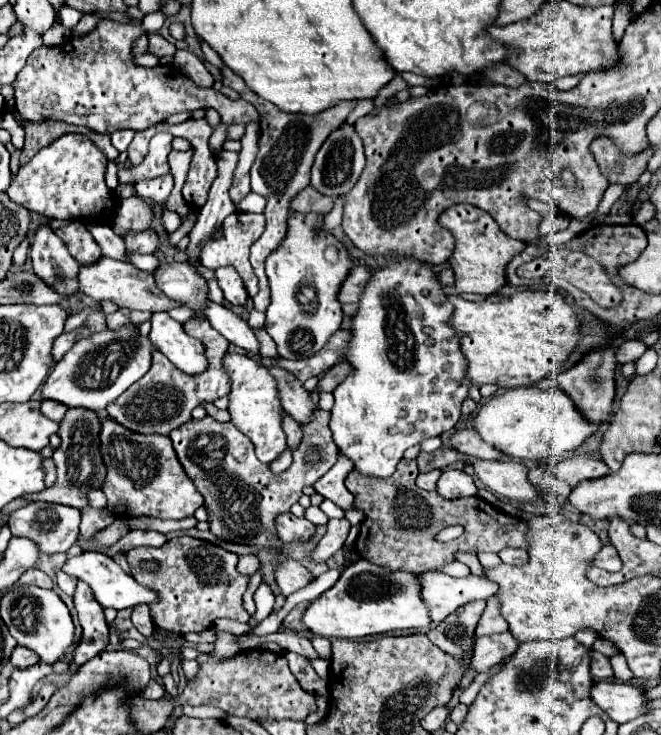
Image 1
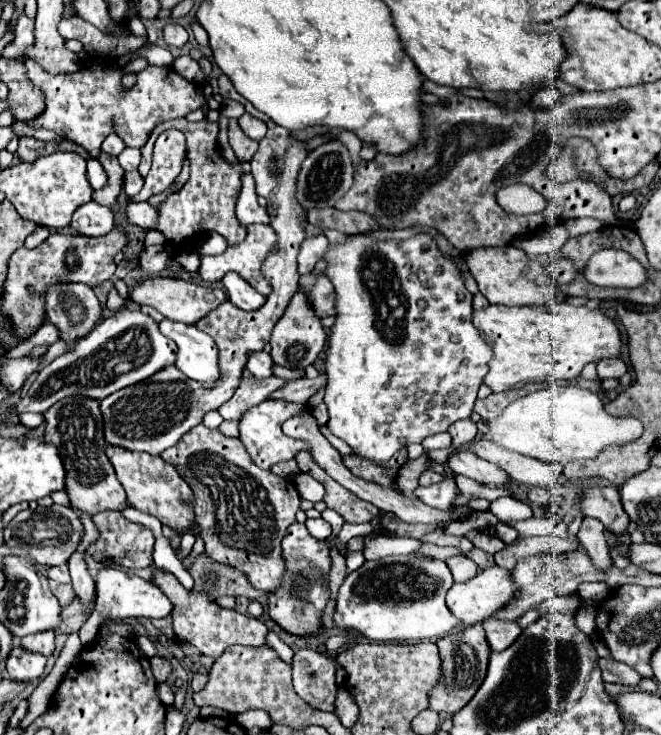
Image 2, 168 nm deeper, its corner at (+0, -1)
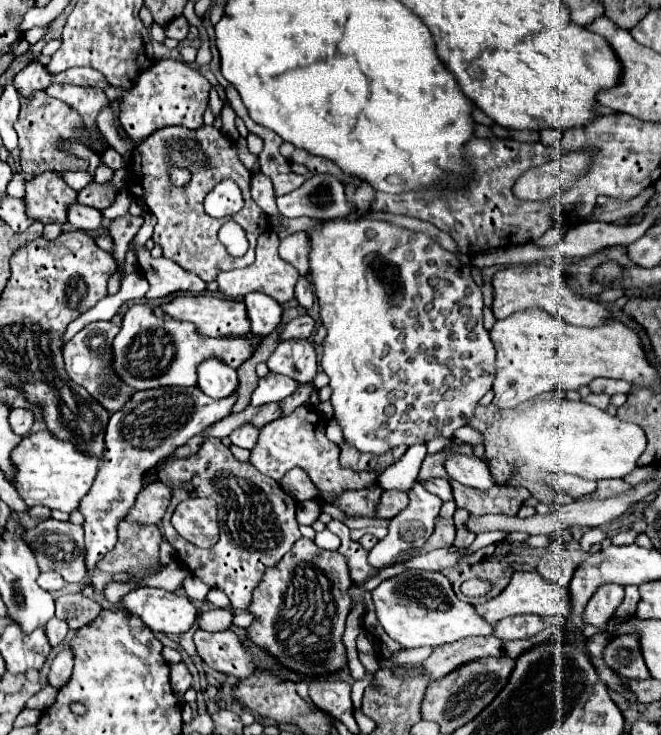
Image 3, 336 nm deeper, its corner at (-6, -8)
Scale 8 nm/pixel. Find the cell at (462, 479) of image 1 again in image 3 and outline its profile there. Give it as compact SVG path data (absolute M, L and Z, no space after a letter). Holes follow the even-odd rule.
M415 482L415 486L411 488L409 492L409 506L397 514L393 520L391 520L391 526L389 526L389 534L379 540L371 550L369 550L369 564L375 566L375 568L381 568L381 566L387 566L395 560L395 556L401 552L401 550L407 550L407 548L413 548L413 546L421 546L421 540L427 540L429 534L433 532L435 528L435 516L439 514L439 508L441 508L441 498L439 496L433 496L429 494L419 482Z

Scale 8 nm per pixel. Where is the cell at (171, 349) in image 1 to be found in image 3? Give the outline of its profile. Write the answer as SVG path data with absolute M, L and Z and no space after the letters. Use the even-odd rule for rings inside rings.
M217 358L203 360L197 366L197 378L199 378L197 380L199 388L211 398L225 398L239 384L235 368L229 368L229 364L225 364L223 360L217 360Z

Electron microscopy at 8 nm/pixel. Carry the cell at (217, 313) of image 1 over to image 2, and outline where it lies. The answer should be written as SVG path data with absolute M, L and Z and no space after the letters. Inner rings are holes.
M257 351L257 353L251 353L249 355L249 361L247 361L247 369L253 377L257 379L267 379L273 375L273 361L271 361L271 355L265 353L265 351Z

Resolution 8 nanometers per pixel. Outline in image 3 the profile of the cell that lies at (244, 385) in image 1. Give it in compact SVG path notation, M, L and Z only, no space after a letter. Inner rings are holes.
M299 406L289 416L281 416L279 420L273 420L265 424L259 430L257 444L251 450L249 462L263 472L265 476L273 480L281 480L287 470L299 466L305 472L309 472L311 480L323 490L325 496L333 496L341 490L357 490L367 488L377 482L377 472L351 472L347 468L341 468L339 464L339 448L331 444L323 432L323 420L313 408Z

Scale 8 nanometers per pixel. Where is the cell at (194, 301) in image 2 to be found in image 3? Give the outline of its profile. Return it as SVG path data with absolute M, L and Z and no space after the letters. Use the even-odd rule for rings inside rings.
M181 294L167 304L161 304L161 310L175 320L195 324L201 336L245 334L251 330L241 300L225 300L207 294Z

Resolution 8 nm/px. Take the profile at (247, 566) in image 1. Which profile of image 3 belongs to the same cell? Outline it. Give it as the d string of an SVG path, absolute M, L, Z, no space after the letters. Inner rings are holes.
M227 608L209 610L209 612L201 614L201 618L199 618L199 626L203 630L209 630L209 632L227 630L227 628L231 628L231 622L233 622L233 612Z

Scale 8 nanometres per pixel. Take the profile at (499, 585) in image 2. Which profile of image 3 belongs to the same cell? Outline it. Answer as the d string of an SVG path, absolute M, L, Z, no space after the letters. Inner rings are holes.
M513 572L511 582L507 584L507 588L483 602L483 604L475 604L473 606L475 612L487 620L489 624L497 624L499 620L507 618L507 616L515 616L515 614L559 614L559 616L569 616L569 590L567 588L557 588L555 584L545 584L545 580L541 580L541 576L537 576L535 572Z

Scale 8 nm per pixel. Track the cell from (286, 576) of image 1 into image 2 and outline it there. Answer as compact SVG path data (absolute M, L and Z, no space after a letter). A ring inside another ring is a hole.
M199 425L191 431L187 431L177 445L163 451L163 461L171 463L177 473L183 477L183 481L191 487L195 499L193 499L193 513L195 519L187 531L181 531L179 535L193 533L195 537L201 537L205 543L205 555L221 565L235 567L241 571L249 583L259 591L273 591L281 583L281 577L285 573L285 559L281 555L281 539L285 537L285 531L289 525L295 523L295 513L299 511L301 497L295 489L295 483L283 477L273 475L267 469L259 469L247 451L243 449L243 443L239 439L229 439L221 435L217 429L207 429L205 425Z

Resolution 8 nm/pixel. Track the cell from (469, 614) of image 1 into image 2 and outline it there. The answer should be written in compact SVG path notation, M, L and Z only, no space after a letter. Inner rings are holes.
M475 623L471 627L465 627L457 633L451 633L447 637L439 639L437 647L439 647L439 657L441 657L441 681L437 681L435 689L431 689L429 709L437 711L437 713L453 715L471 701L471 697L477 693L479 685L483 683L483 679L487 675L491 649L487 645L481 623Z

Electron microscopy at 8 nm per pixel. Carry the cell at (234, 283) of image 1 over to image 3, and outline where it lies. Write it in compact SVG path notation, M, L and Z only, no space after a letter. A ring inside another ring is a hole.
M249 292L243 302L247 306L247 316L253 332L261 332L263 336L267 336L279 324L283 308L271 296L263 296L261 292Z

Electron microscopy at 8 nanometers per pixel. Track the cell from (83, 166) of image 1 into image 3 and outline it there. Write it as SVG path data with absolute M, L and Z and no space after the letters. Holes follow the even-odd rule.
M43 172L25 182L27 216L43 224L67 224L67 210L77 202L77 190L69 188L61 172Z

